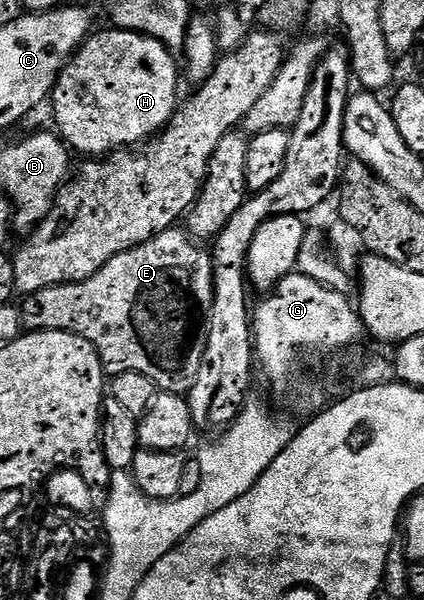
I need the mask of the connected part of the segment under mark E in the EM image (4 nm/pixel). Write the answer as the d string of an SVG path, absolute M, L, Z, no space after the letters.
M171 228L160 232L155 238L140 244L136 248L125 250L116 256L112 256L112 260L108 260L108 264L104 264L104 268L100 268L100 272L96 272L88 280L60 284L52 288L44 288L35 294L25 295L21 299L22 302L20 302L23 327L30 332L36 330L63 330L69 334L79 334L81 338L88 340L96 348L107 375L113 376L124 372L136 372L137 374L148 376L148 380L152 380L159 391L167 394L189 395L192 384L196 384L196 376L200 376L200 368L202 367L204 352L208 344L210 313L214 303L214 259L209 249L201 250L197 245L201 246L185 229Z

